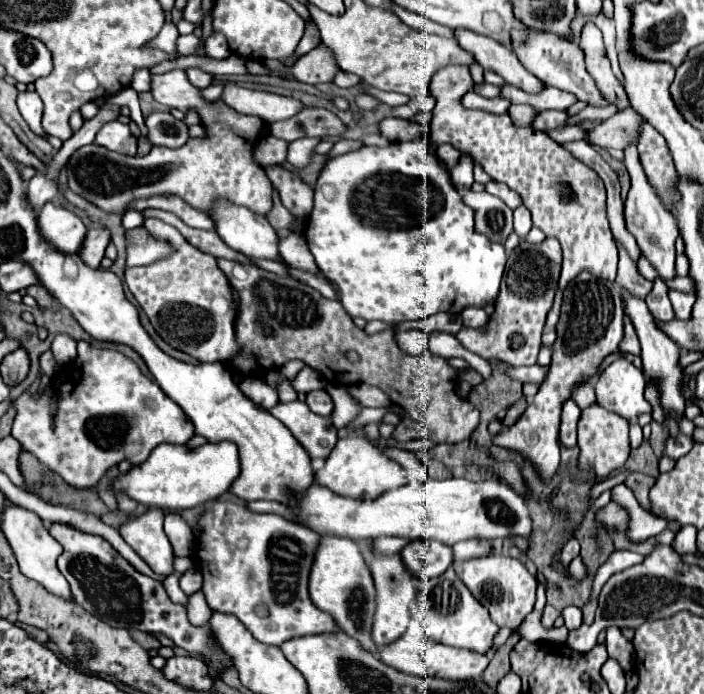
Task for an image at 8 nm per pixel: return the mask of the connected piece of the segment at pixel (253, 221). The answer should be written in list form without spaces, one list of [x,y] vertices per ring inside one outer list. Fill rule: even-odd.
[[[218,201],[212,211],[216,233],[234,251],[240,251],[254,259],[278,261],[278,235],[266,217],[254,215],[244,207],[236,207],[228,201]]]

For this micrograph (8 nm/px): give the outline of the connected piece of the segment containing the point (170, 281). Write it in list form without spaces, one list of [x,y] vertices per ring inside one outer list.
[[[146,219],[144,227],[150,233],[164,233],[164,239],[174,245],[174,253],[168,259],[146,267],[128,267],[124,273],[128,289],[148,315],[156,333],[168,345],[192,355],[198,361],[214,363],[236,355],[236,303],[232,297],[232,287],[226,275],[218,269],[216,259],[192,247],[178,229],[160,219]]]

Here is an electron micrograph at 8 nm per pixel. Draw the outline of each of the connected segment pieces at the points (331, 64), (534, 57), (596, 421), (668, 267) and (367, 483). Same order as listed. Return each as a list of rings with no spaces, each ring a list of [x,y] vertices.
[[[320,43],[310,53],[306,53],[306,57],[302,57],[294,67],[286,67],[280,61],[272,61],[272,59],[264,61],[264,67],[270,71],[292,75],[298,81],[304,81],[310,85],[332,81],[334,75],[340,71],[334,53],[324,43]]]
[[[514,31],[514,51],[518,55],[518,59],[524,63],[524,67],[528,71],[532,71],[540,81],[544,81],[546,87],[558,87],[562,91],[574,93],[578,101],[588,101],[590,105],[608,105],[604,95],[598,91],[594,79],[590,77],[590,73],[586,71],[584,65],[584,51],[578,45],[578,39],[568,39],[562,35],[554,35],[554,33],[522,33],[522,31]]]
[[[598,403],[582,409],[582,415],[578,419],[578,469],[588,471],[592,469],[598,479],[606,479],[612,471],[624,467],[628,455],[630,455],[630,441],[628,441],[628,421],[612,411],[606,411]]]
[[[626,147],[624,149],[624,163],[626,163],[630,179],[632,179],[632,187],[630,187],[630,193],[628,193],[626,203],[624,203],[624,217],[626,217],[626,223],[628,223],[626,227],[636,237],[636,241],[638,241],[642,253],[648,257],[648,261],[656,267],[658,275],[664,281],[674,279],[676,277],[676,247],[674,247],[674,241],[680,235],[678,223],[676,223],[674,215],[668,213],[662,207],[658,195],[654,193],[654,189],[646,181],[646,175],[642,171],[636,147]]]
[[[352,433],[334,447],[334,451],[328,455],[326,463],[322,465],[322,469],[316,471],[314,481],[318,485],[330,487],[338,495],[356,497],[356,499],[358,497],[374,499],[374,497],[382,495],[388,489],[406,485],[406,471],[396,461],[392,461],[384,453],[380,453],[378,448],[366,439]]]

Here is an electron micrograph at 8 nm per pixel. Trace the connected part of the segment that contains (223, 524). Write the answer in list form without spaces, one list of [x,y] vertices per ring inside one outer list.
[[[220,501],[206,505],[206,513],[198,521],[198,525],[202,529],[202,535],[200,549],[196,551],[196,563],[198,571],[204,577],[202,591],[206,595],[206,603],[214,611],[236,615],[258,641],[268,645],[282,645],[286,639],[302,635],[336,631],[336,623],[332,623],[324,611],[314,607],[308,597],[308,575],[314,563],[314,553],[320,543],[320,535],[280,515],[250,513],[244,505]]]

